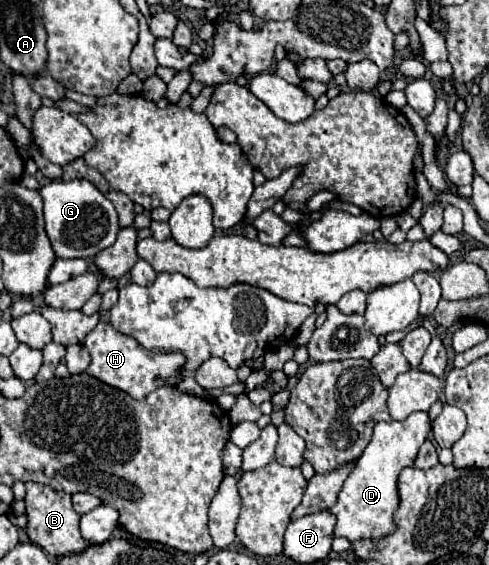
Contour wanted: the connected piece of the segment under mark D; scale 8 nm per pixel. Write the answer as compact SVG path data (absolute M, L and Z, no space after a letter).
M414 412L406 420L390 420L390 422L378 422L374 426L374 434L366 450L356 462L356 468L346 478L338 502L330 508L330 512L336 516L336 530L334 536L342 536L348 540L360 540L360 538L382 538L386 534L392 534L396 530L392 522L392 514L398 506L398 488L396 480L402 468L412 466L416 460L416 454L430 432L430 418L428 412Z

